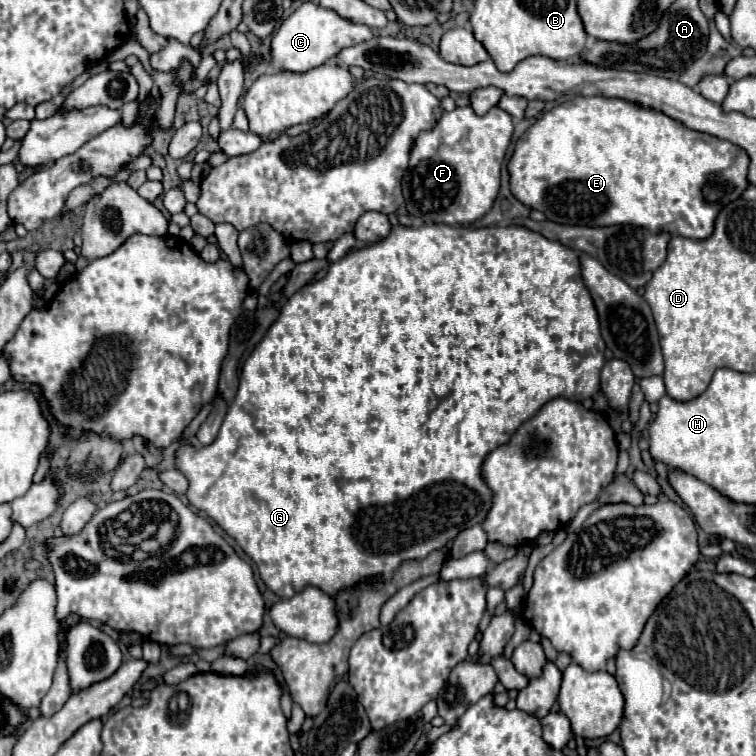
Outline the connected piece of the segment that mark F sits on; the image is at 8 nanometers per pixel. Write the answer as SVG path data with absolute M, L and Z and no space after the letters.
M470 106L456 108L452 112L444 112L432 130L422 132L416 138L416 144L410 154L410 166L402 178L402 192L406 200L406 208L412 216L422 218L424 222L438 224L468 224L482 218L500 188L500 164L506 156L510 138L512 138L512 116L494 106L484 116L476 116Z

